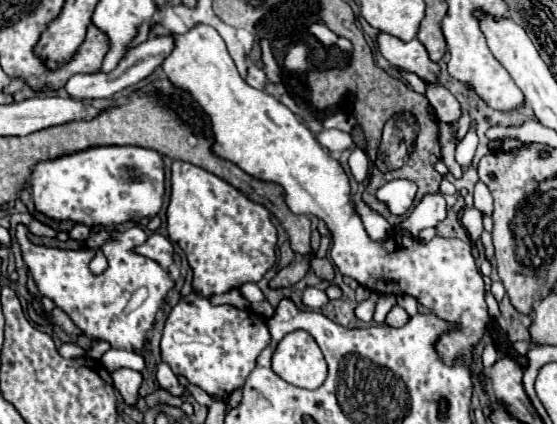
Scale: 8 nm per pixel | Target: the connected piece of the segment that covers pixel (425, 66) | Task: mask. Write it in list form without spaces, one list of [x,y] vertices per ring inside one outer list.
[[[380,31],[376,41],[380,53],[388,59],[388,63],[416,73],[422,81],[436,81],[440,67],[438,63],[430,61],[424,45],[416,37],[410,41],[402,41],[394,35]]]

